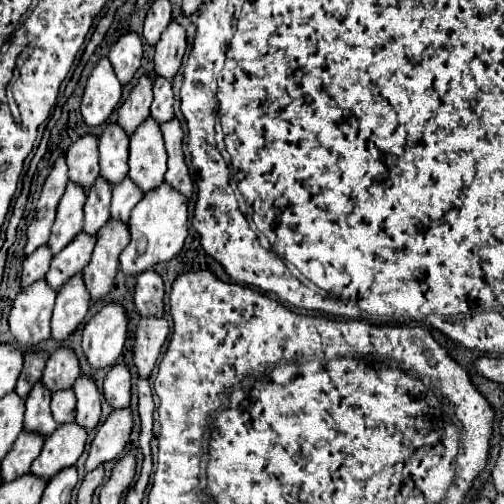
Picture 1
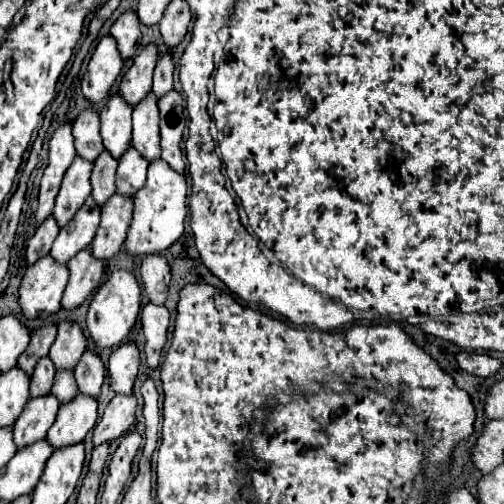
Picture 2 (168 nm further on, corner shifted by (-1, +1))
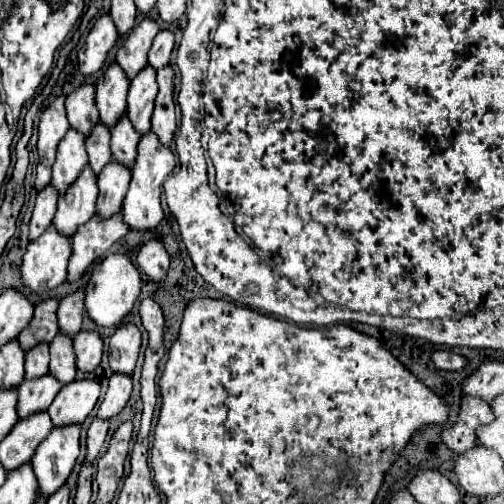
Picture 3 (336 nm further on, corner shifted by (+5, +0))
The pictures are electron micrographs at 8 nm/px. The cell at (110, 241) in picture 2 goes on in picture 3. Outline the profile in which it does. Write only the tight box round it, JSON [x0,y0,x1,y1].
[96,161,130,219]

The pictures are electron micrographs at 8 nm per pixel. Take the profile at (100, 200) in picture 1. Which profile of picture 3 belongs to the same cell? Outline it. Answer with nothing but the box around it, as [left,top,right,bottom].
[86,123,112,175]

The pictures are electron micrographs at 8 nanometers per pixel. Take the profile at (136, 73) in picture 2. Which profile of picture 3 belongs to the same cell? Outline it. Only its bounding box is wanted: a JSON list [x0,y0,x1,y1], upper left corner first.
[116,19,158,81]

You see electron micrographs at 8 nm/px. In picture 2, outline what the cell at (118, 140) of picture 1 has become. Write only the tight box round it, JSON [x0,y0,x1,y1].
[100,94,132,158]

